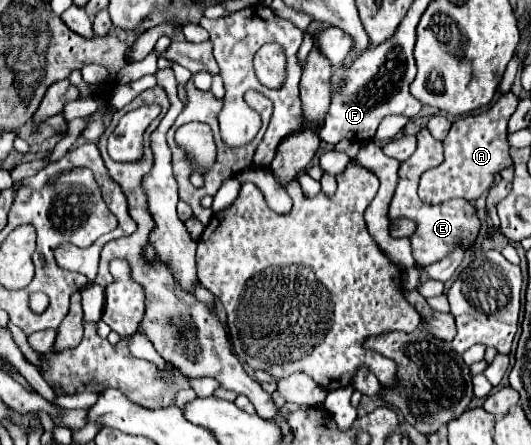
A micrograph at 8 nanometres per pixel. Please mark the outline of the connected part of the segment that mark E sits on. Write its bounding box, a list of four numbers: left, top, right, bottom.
[388,129,480,267]

